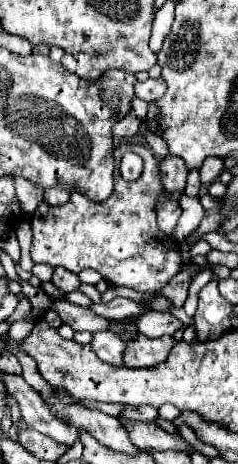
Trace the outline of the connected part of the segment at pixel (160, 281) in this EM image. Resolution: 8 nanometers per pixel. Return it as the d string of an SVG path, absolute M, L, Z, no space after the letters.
M123 143L115 147L115 161L119 163L125 151L135 151L143 159L143 173L137 181L125 181L115 171L115 187L107 201L95 203L85 193L73 191L65 205L47 205L45 201L31 217L33 245L31 259L51 267L65 267L73 273L95 269L115 285L125 285L139 293L153 293L161 289L179 271L179 245L171 235L157 229L155 211L149 207L149 195L159 195L149 185L161 185L159 161L141 143Z

